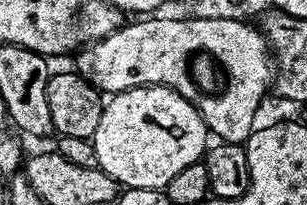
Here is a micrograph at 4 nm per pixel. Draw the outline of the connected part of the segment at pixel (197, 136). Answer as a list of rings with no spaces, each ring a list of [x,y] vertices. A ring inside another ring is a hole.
[[[133,87],[105,100],[92,140],[96,161],[123,188],[164,189],[182,169],[199,162],[208,150],[206,122],[191,100],[170,87]]]

